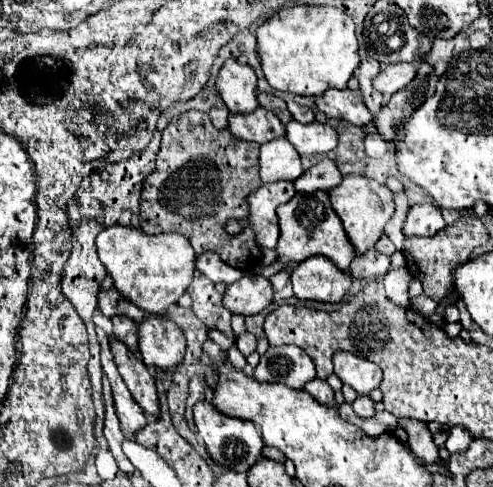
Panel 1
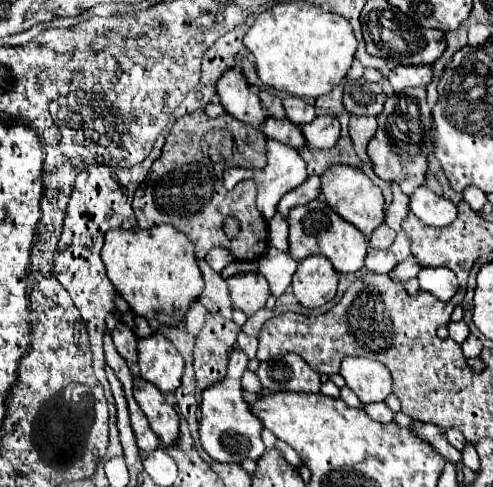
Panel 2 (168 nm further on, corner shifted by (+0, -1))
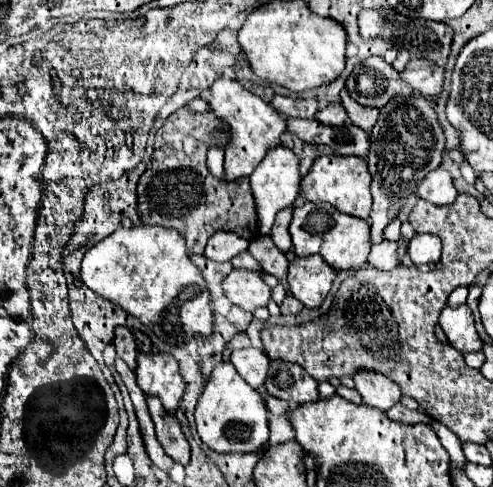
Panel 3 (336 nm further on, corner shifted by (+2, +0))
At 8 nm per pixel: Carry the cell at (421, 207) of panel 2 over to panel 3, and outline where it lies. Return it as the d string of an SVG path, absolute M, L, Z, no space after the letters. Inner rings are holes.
M437 168L427 174L427 178L419 184L417 194L433 204L451 204L457 198L457 190L453 186L453 178L447 170Z

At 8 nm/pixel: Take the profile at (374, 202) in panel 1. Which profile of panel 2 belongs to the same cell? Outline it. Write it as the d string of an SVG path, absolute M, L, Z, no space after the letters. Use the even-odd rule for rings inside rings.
M335 165L329 167L323 175L321 175L321 193L327 199L327 205L345 221L349 221L351 225L355 225L365 237L371 237L373 229L377 229L377 225L383 223L383 211L385 211L385 199L381 189L357 167L349 167L349 165Z

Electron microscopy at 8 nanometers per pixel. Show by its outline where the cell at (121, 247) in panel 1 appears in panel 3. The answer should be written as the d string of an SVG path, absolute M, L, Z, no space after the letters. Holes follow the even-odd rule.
M161 226L119 228L97 242L81 262L81 278L89 290L111 300L135 316L165 344L187 344L197 336L211 336L213 310L209 288L191 262L185 240Z

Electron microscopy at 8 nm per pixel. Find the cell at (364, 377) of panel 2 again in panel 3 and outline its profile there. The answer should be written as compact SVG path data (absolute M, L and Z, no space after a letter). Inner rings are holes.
M357 372L353 376L353 380L355 380L355 390L361 394L361 398L367 406L387 410L387 408L399 404L399 400L401 400L399 386L383 374Z

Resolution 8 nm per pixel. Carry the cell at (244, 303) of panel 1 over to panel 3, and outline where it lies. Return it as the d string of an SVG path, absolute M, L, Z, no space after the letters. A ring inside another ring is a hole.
M233 268L223 280L225 296L239 308L253 312L255 308L267 306L271 300L271 288L263 282L261 272Z

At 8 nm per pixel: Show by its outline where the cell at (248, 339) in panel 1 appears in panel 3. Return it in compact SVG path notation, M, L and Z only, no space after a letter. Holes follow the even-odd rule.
M221 362L209 376L195 410L201 440L217 452L255 452L267 446L267 406L263 396L251 388L231 362Z

